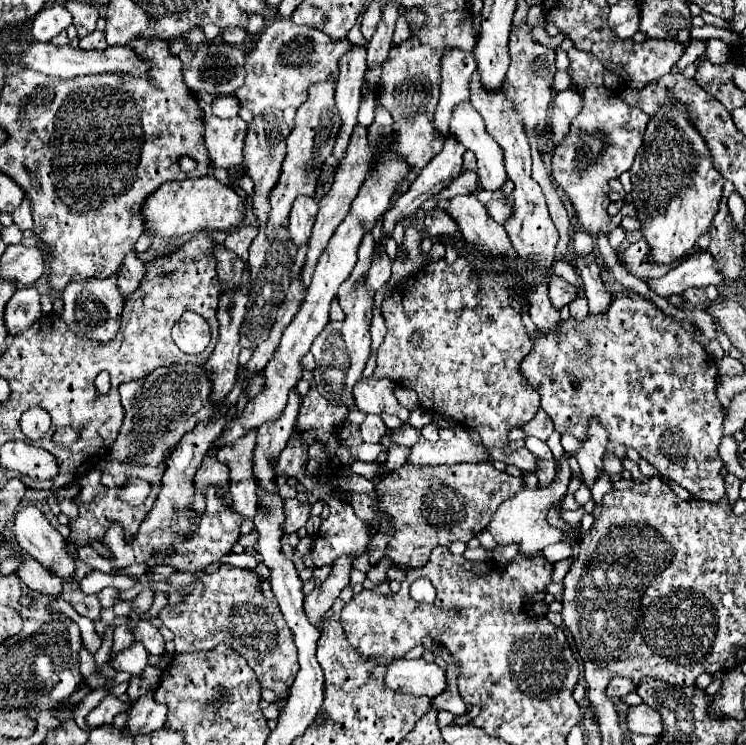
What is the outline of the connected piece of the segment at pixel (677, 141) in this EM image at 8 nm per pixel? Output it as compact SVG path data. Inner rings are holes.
M661 109L655 117L651 117L643 145L635 157L635 163L631 167L631 201L635 203L637 219L641 223L641 233L649 245L647 261L649 263L675 263L677 259L685 257L697 243L701 235L705 235L711 227L711 219L717 215L717 205L721 199L723 183L725 179L719 175L719 171L713 167L709 149L695 131L695 127L689 123L685 111L669 111Z

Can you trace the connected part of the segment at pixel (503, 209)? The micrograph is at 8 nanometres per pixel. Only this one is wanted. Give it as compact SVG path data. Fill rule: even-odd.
M503 197L503 199L495 199L495 201L485 203L485 209L487 209L489 217L491 217L495 223L505 225L505 221L511 217L513 205L507 201L507 197Z

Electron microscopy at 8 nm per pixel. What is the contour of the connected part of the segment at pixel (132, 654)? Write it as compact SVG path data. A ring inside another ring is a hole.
M135 641L131 647L127 647L123 651L109 653L109 663L113 665L113 669L125 671L135 679L135 677L143 675L143 669L147 665L147 657L149 657L149 653L145 651L143 643Z

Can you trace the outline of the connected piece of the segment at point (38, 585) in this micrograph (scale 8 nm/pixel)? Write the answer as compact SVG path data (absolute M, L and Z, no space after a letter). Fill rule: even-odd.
M27 557L25 563L19 569L15 569L15 573L21 577L21 581L27 587L31 587L39 593L47 593L47 595L59 595L61 593L63 581L57 579L55 575L51 575L47 567L43 567L41 563L37 563L31 557Z

